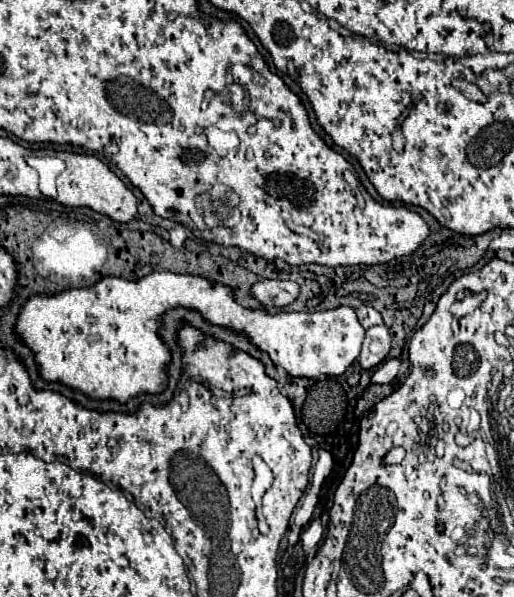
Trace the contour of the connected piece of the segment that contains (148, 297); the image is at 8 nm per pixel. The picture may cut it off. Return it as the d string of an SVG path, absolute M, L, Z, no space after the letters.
M154 272L138 282L128 282L122 278L102 278L92 288L74 288L60 292L56 296L34 296L30 298L18 316L18 334L36 354L40 364L40 376L48 382L64 382L66 386L84 392L90 398L114 398L126 402L128 398L148 392L158 394L166 386L164 366L170 360L168 346L158 340L156 328L158 318L172 306L188 306L202 312L202 316L214 324L230 326L238 332L246 332L254 346L268 352L272 362L284 368L290 376L306 376L318 379L322 376L342 375L360 354L364 340L364 328L356 318L354 308L338 306L326 312L278 312L266 314L264 310L246 310L236 304L232 292L226 286L210 284L206 278L190 274L170 274Z

